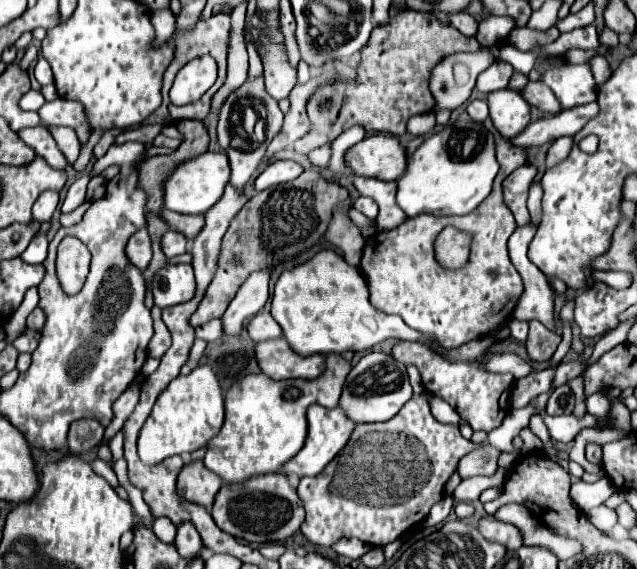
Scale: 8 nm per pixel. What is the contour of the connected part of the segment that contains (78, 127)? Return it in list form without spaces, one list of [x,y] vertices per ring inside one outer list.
[[[58,97],[56,101],[44,103],[38,109],[40,121],[44,125],[52,125],[52,127],[72,127],[80,139],[80,145],[84,147],[88,141],[92,129],[88,125],[88,117],[84,117],[84,107],[76,101],[68,101]]]

